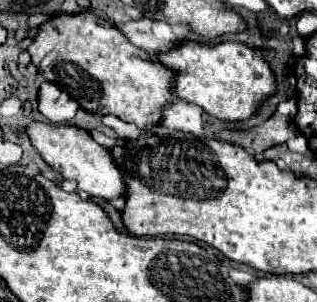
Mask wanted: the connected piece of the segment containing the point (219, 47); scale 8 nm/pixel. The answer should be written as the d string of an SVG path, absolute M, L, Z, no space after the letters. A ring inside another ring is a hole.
M186 39L170 47L168 51L156 53L156 57L164 67L176 73L172 93L182 101L200 105L208 115L218 119L248 119L256 111L258 103L270 97L276 89L274 75L268 63L244 43L222 41L216 45L208 45Z

